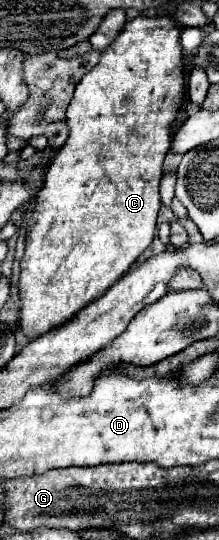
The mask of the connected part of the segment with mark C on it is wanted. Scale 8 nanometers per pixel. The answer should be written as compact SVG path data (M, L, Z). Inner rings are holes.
M138 16L130 22L126 22L126 26L118 34L118 38L110 44L110 48L106 52L102 52L102 58L96 64L96 68L92 68L92 72L88 72L78 82L72 102L66 112L70 136L66 140L66 144L52 156L52 160L48 164L48 170L44 174L44 184L42 184L40 192L36 194L36 208L32 210L32 216L30 216L28 228L26 228L26 254L22 258L22 272L20 272L20 302L22 302L20 324L28 336L42 336L42 334L62 326L80 308L84 308L86 304L90 304L92 300L102 296L112 284L116 284L116 280L152 244L154 232L156 232L156 216L160 210L158 186L160 186L160 178L162 178L162 164L164 164L166 152L170 150L172 126L176 122L176 112L180 110L184 100L186 100L186 80L184 80L184 54L182 54L182 46L180 46L180 26L168 16L154 16L154 18Z

